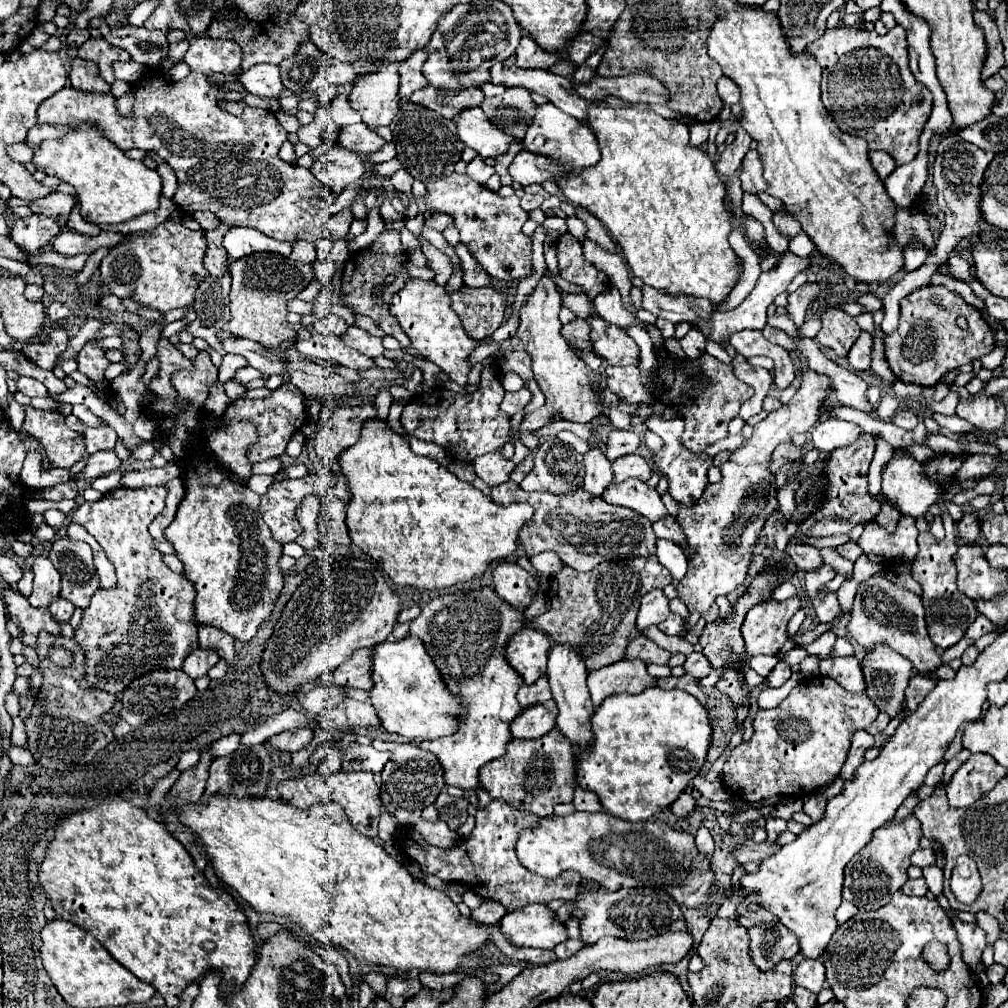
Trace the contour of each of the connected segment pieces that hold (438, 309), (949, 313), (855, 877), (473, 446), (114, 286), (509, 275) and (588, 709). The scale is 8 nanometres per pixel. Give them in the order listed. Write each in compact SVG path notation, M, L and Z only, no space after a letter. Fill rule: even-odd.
M411 277L401 291L393 293L389 311L399 321L403 331L409 335L411 345L417 349L421 357L437 363L455 383L459 385L467 383L467 373L469 373L467 357L475 347L479 347L479 341L467 337L459 317L451 309L451 297L445 293L441 285L437 285L435 281L423 281Z
M921 287L903 297L899 327L897 331L885 335L885 357L895 377L905 383L917 383L923 387L937 385L947 371L959 369L965 363L973 363L993 349L993 331L983 321L981 313L957 297L957 293L943 287ZM957 317L967 317L967 331L957 327Z
M911 815L903 823L889 821L887 825L879 827L875 831L875 837L863 847L847 865L845 869L845 883L843 883L843 901L855 903L861 911L875 911L883 905L887 905L895 891L903 887L903 883L909 879L907 869L911 865L909 857L913 851L919 849L921 841L921 825Z
M497 363L483 365L481 381L475 393L455 393L445 387L433 387L421 399L411 399L401 415L403 429L423 441L441 445L457 461L471 465L475 457L501 449L509 441L509 417L499 411L505 389L501 385L501 369Z
M165 221L153 231L127 235L119 245L115 245L115 249L109 249L107 257L103 257L99 265L101 281L113 295L131 297L137 303L161 313L193 305L199 283L209 277L203 267L205 251L207 239L201 229L191 231L179 221Z
M449 175L427 183L431 195L431 207L453 217L459 229L461 243L467 245L477 263L499 281L517 281L531 273L531 239L523 235L521 227L529 219L521 209L519 197L501 197L481 183L469 181L467 175Z
M553 645L551 653L549 653L549 663L547 663L547 677L549 677L549 685L553 691L553 699L559 707L559 715L557 715L557 727L561 729L561 733L565 733L571 743L577 747L587 747L591 743L591 729L589 729L589 719L593 715L593 703L589 697L589 689L587 689L587 667L583 665L583 657L579 657L579 653L575 653L575 649L571 649L571 645Z

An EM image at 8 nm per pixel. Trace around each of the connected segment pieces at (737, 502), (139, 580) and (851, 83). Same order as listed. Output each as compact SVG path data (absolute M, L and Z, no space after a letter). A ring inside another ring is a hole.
M771 325L765 326L763 335L771 343L783 345L787 351L797 351L803 365L803 381L793 399L759 421L753 427L751 439L747 439L747 443L743 443L729 455L729 461L721 465L721 481L707 485L703 497L699 497L699 501L693 501L689 507L679 505L677 523L685 533L691 561L687 575L677 585L677 597L687 605L691 613L707 613L717 597L729 595L745 581L763 525L767 517L771 517L779 509L777 483L775 475L769 469L771 455L777 445L791 443L793 435L805 433L805 429L811 429L817 423L821 403L827 395L827 389L831 387L831 381L827 377L807 367L807 361L795 347L793 339Z
M165 485L141 487L141 489L119 487L111 493L105 493L105 497L101 497L99 501L79 505L71 517L71 523L79 523L81 527L85 527L105 549L105 555L115 565L119 579L115 589L99 591L97 595L93 595L91 605L83 609L81 625L75 629L75 641L83 645L85 651L87 683L95 689L103 689L113 695L123 691L135 677L151 669L179 669L183 665L183 659L197 647L197 623L193 615L195 589L187 577L173 573L165 565L163 553L155 549L155 539L147 531L157 513L163 511L165 497L167 497Z
M895 25L887 35L877 35L875 31L859 31L855 27L835 27L827 29L823 37L807 45L807 49L817 57L819 65L823 67L821 79L821 99L827 111L831 113L833 121L839 125L841 131L861 137L869 143L869 151L887 151L897 165L905 165L917 155L919 135L927 123L931 113L931 93L925 85L915 81L909 69L909 55L907 55L907 37L901 25ZM917 97L923 97L917 103Z

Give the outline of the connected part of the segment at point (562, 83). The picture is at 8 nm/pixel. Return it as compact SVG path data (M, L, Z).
M499 61L489 69L491 81L501 83L507 87L519 85L533 89L535 93L547 97L551 103L555 103L561 111L573 115L579 121L585 121L585 109L591 105L591 101L585 101L573 91L573 85L567 77L555 75L545 69L521 69L521 67L505 67L505 61Z

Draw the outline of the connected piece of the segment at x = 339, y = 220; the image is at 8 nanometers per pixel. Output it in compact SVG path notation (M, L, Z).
M343 209L341 213L333 215L333 217L329 219L329 223L327 223L329 235L333 235L333 237L345 237L353 219L355 219L355 217L353 217L351 209Z

